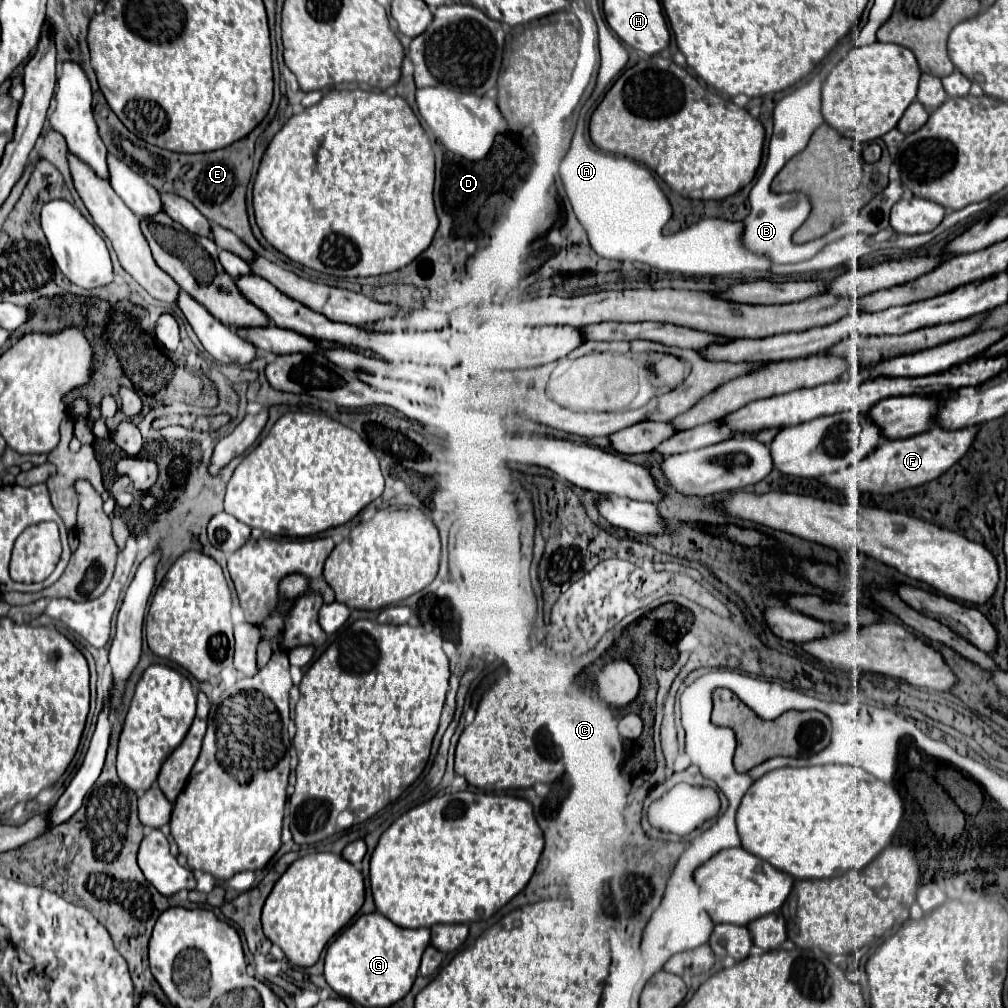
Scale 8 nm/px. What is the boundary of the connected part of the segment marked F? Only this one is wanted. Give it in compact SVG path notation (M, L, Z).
M981 424L959 428L953 432L945 432L945 428L933 428L923 434L903 438L903 440L883 440L881 446L873 450L859 464L839 470L835 474L825 474L819 480L831 488L857 490L857 492L879 492L879 494L889 494L889 492L897 492L903 488L919 486L929 480L935 480L939 474L951 468L967 452L979 428Z

